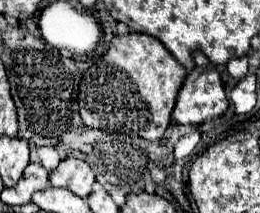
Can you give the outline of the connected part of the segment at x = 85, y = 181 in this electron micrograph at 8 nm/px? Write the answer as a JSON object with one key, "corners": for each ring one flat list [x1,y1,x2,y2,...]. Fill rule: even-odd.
{"corners":[[66,157,60,161,56,169,50,171,50,185,52,187,66,187,78,197,88,197,92,193,94,173,86,161,76,157]]}

